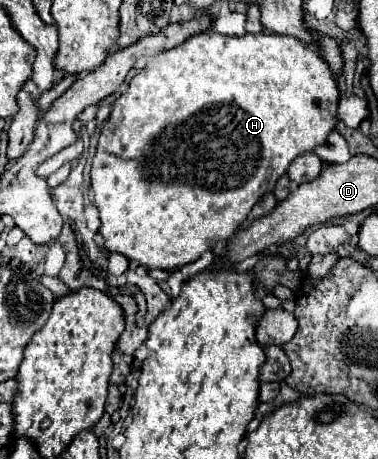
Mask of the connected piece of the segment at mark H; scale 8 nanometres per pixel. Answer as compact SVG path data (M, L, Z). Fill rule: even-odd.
M202 32L190 36L184 44L158 54L142 72L138 72L130 80L126 94L122 94L116 100L110 118L104 122L104 128L98 138L90 180L92 180L94 204L100 210L100 222L102 222L100 234L104 238L104 248L108 252L120 252L128 260L136 260L140 266L148 270L154 268L174 270L178 266L198 260L200 254L210 250L208 240L226 240L234 234L238 224L246 220L250 210L262 200L264 194L274 190L278 178L282 178L288 172L290 164L298 156L312 152L316 146L328 142L328 134L336 130L338 124L338 100L340 92L330 66L324 62L322 56L318 56L314 48L306 46L302 40L296 40L292 36L246 34L242 38L236 38L214 32Z

